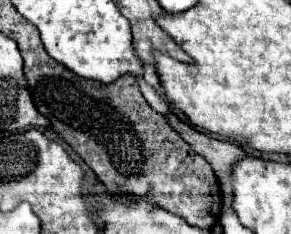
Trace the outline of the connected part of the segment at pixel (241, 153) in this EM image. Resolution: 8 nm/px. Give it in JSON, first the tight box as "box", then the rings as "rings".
{"box":[164,115,246,207],"rings":[[[164,115],[166,121],[170,123],[170,127],[198,153],[202,155],[214,169],[218,181],[220,181],[220,189],[224,193],[224,207],[230,207],[232,203],[232,185],[230,185],[230,175],[232,175],[232,167],[242,161],[246,157],[246,151],[234,143],[228,141],[218,141],[214,137],[202,135],[196,129],[192,129],[190,125],[186,125],[184,121],[180,121],[176,115]]]}

